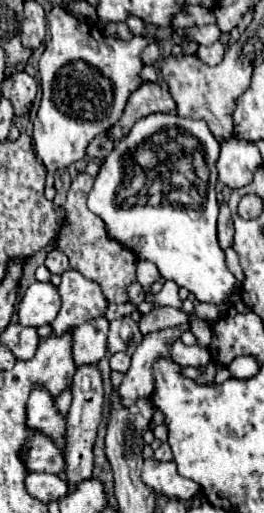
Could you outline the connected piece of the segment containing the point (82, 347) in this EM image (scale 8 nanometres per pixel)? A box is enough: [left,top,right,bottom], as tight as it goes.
[73,317,109,365]

